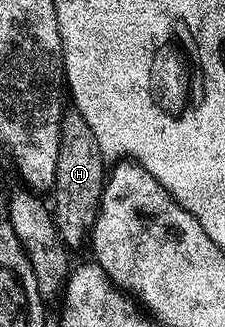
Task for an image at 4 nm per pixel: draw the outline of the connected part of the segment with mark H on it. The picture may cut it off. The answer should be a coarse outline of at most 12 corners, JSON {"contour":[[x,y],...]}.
{"contour":[[63,109],[51,189],[60,239],[78,245],[97,217],[105,159]]}

